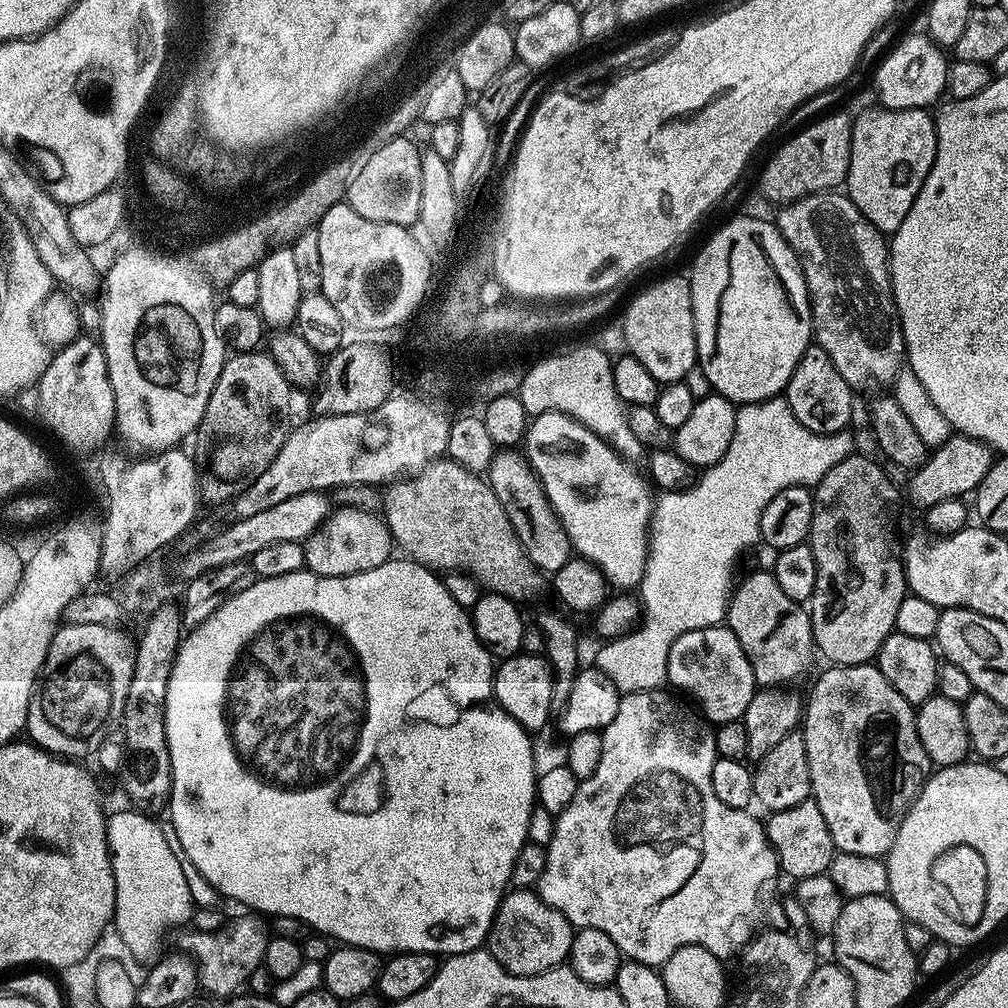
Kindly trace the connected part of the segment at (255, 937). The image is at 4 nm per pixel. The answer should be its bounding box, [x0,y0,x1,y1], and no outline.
[180,914,270,998]

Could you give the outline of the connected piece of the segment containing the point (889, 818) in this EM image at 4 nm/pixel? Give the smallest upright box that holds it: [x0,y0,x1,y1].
[802,663,930,857]

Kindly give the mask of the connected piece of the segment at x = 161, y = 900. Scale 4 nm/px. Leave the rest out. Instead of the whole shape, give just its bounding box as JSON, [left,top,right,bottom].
[107,812,194,962]

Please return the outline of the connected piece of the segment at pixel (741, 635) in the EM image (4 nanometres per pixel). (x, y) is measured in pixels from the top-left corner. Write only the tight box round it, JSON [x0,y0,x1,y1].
[726,571,814,686]

